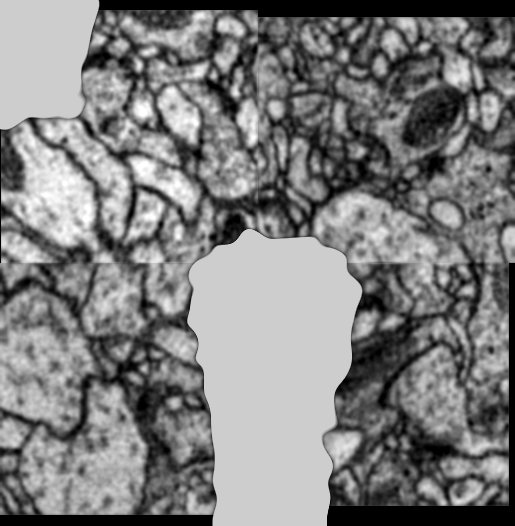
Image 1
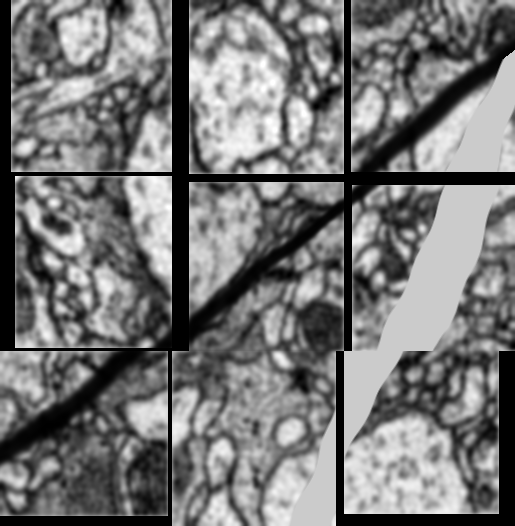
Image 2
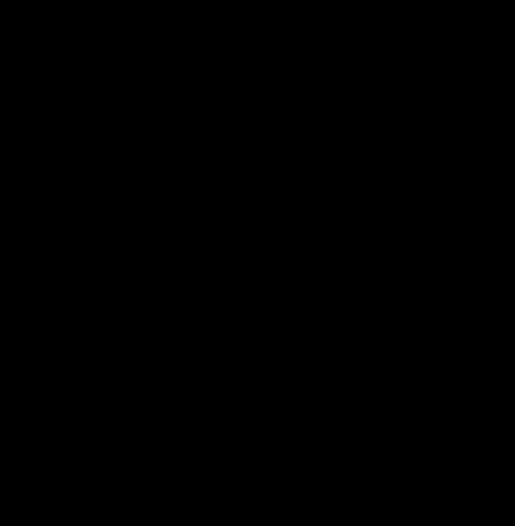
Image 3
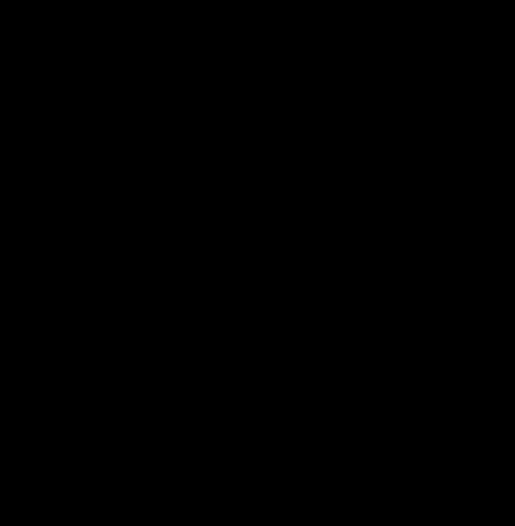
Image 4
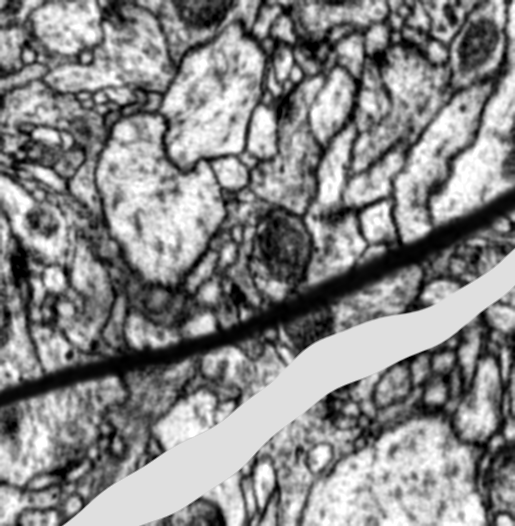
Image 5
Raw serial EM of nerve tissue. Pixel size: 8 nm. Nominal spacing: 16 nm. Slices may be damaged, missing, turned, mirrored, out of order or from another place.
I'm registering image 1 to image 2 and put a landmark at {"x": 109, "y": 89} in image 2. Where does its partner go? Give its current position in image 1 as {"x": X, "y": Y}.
{"x": 138, "y": 344}

